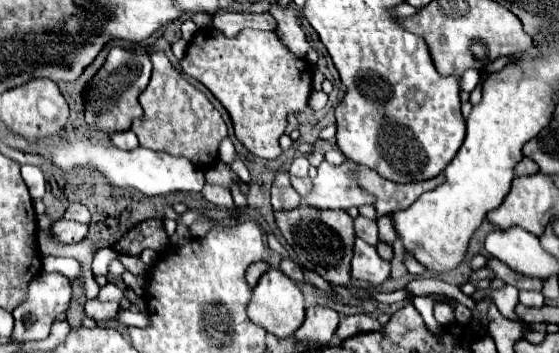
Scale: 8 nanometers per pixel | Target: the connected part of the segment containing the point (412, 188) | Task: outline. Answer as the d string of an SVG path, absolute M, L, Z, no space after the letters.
M357 165L357 169L353 171L353 177L361 185L361 189L365 189L367 193L371 193L375 197L373 207L377 211L377 219L387 213L395 213L395 211L411 207L411 203L415 203L423 193L433 191L445 179L445 175L437 175L427 181L393 183L389 179L383 179L377 171L373 171L365 165Z

